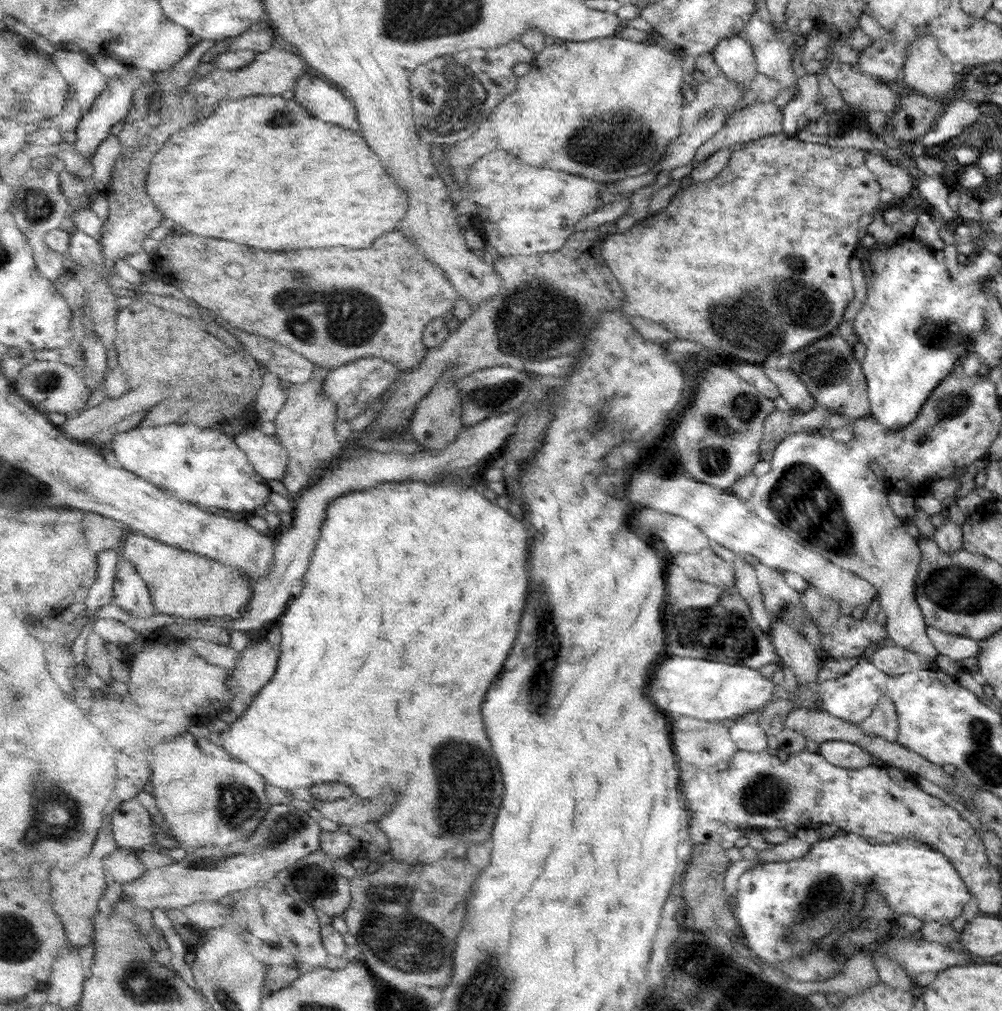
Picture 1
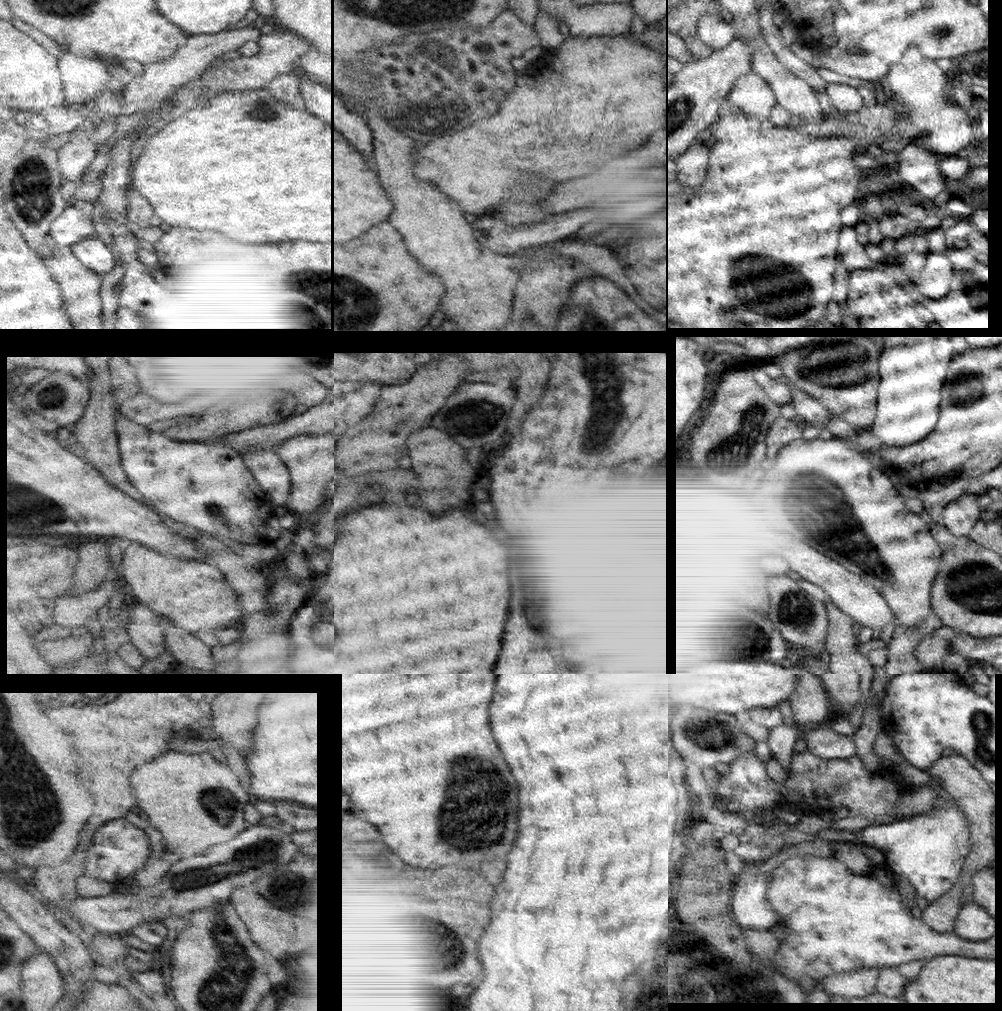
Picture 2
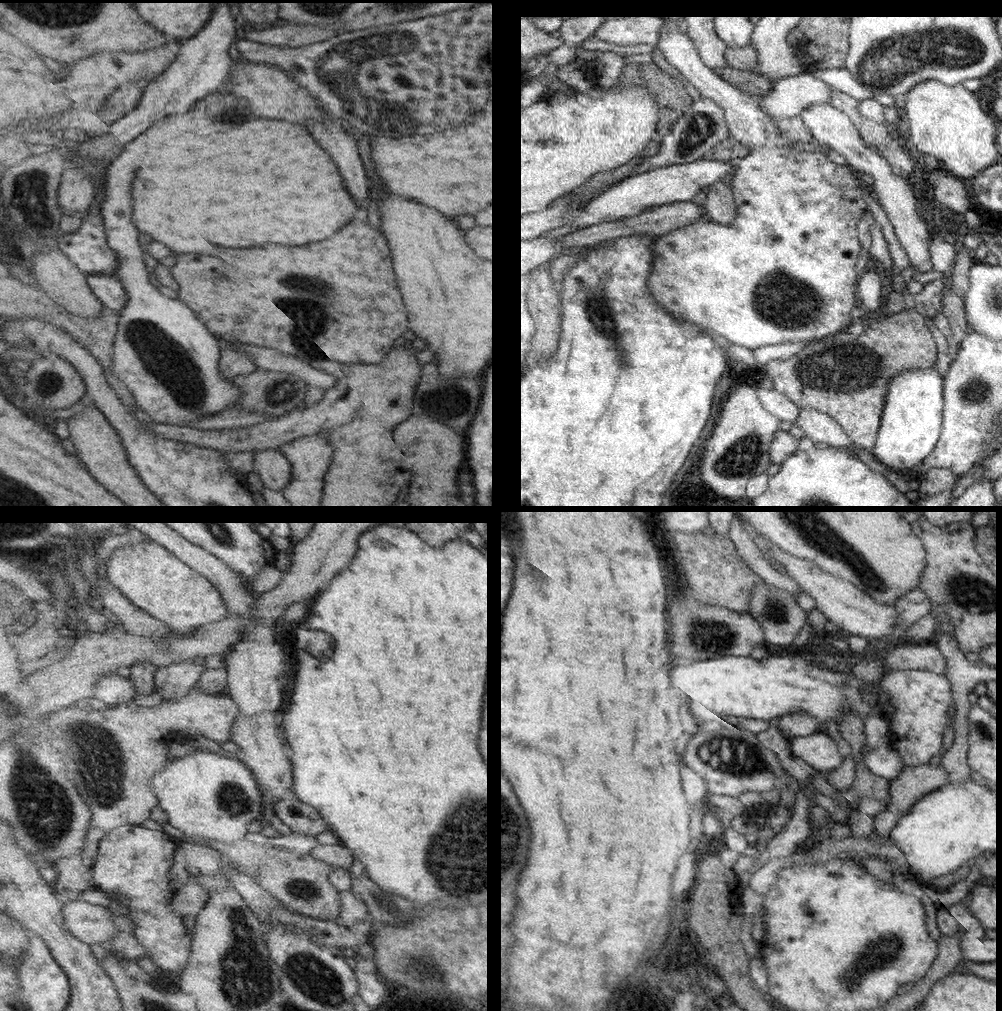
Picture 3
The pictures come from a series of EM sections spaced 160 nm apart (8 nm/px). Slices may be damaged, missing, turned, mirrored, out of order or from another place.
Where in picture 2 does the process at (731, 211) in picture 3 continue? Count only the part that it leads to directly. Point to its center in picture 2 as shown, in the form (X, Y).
(693, 168)

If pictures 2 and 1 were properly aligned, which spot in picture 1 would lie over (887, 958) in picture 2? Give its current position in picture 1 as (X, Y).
(895, 967)

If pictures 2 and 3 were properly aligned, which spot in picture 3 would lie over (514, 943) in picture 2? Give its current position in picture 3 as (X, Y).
(510, 958)

